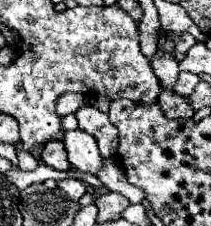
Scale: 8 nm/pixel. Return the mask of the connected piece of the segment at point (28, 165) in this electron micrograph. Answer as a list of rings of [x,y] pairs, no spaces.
[[[16,143],[16,153],[18,153],[18,161],[20,161],[20,169],[24,169],[24,171],[30,171],[30,169],[36,169],[38,165],[40,165],[40,161],[32,155],[32,153],[26,153],[24,149],[22,149],[22,145],[18,145]]]

